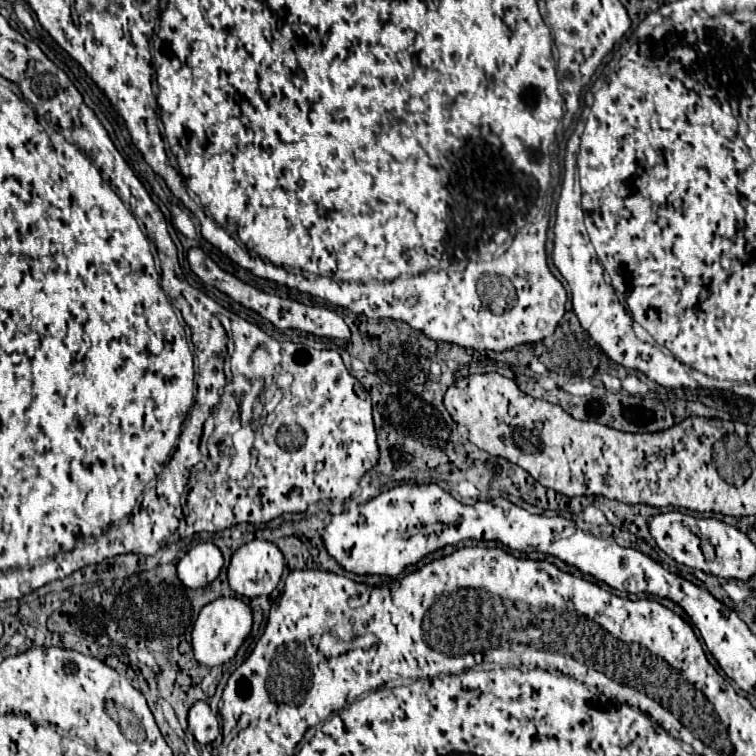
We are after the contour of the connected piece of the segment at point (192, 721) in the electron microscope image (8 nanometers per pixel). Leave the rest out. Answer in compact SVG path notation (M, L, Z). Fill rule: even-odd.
M195 702L189 710L189 730L199 744L211 744L219 736L219 720L207 702Z

